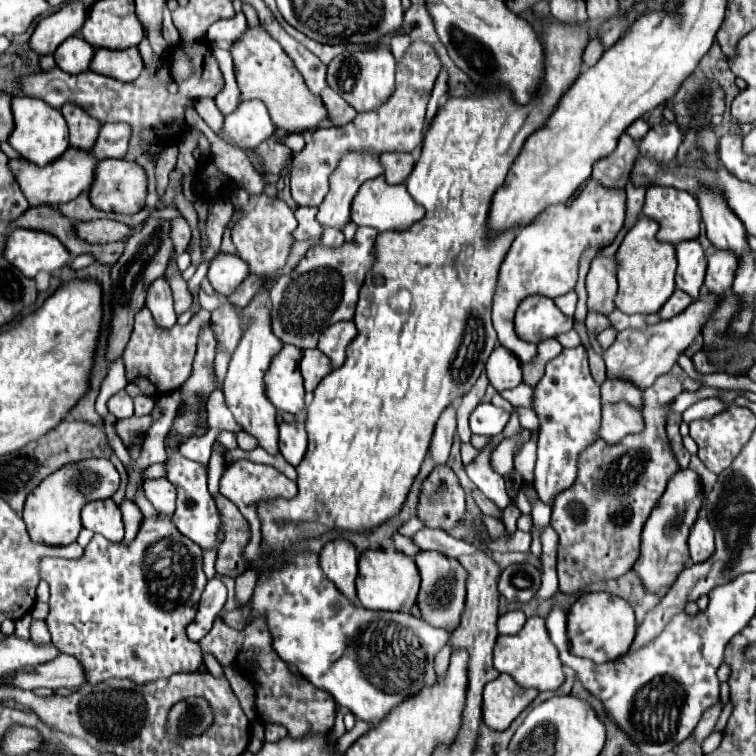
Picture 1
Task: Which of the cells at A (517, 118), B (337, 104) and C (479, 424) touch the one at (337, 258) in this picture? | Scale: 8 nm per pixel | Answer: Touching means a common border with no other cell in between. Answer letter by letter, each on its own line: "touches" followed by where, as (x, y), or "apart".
A: touches (364, 276)
B: apart
C: apart

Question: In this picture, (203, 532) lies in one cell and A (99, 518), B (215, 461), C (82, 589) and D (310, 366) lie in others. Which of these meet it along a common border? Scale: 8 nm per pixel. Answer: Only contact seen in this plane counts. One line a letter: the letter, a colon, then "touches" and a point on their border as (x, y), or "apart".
A: apart
B: touches (207, 482)
C: touches (183, 534)
D: apart

